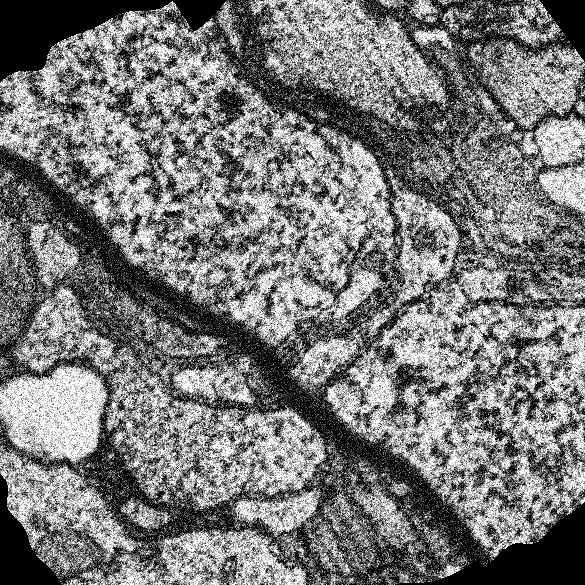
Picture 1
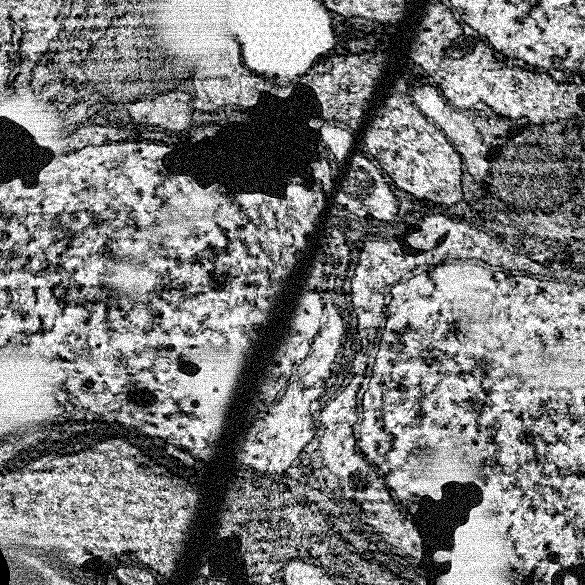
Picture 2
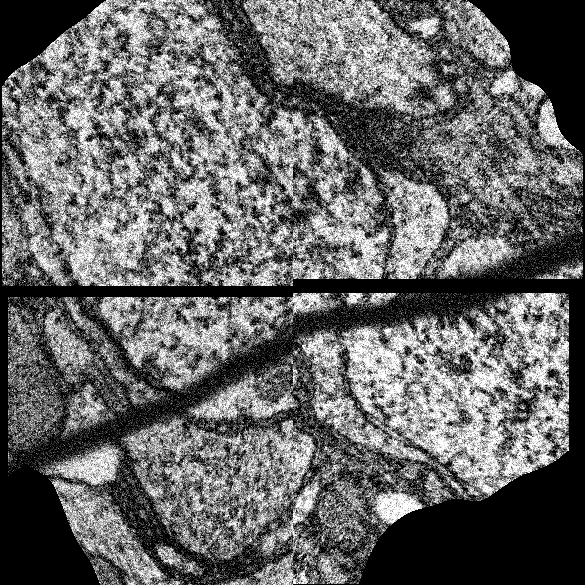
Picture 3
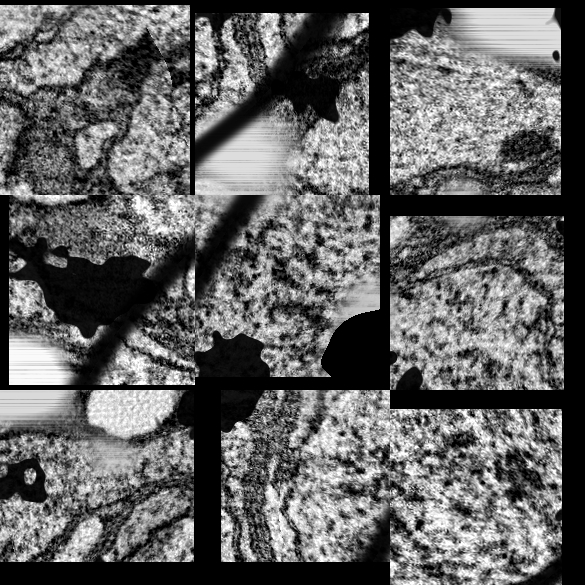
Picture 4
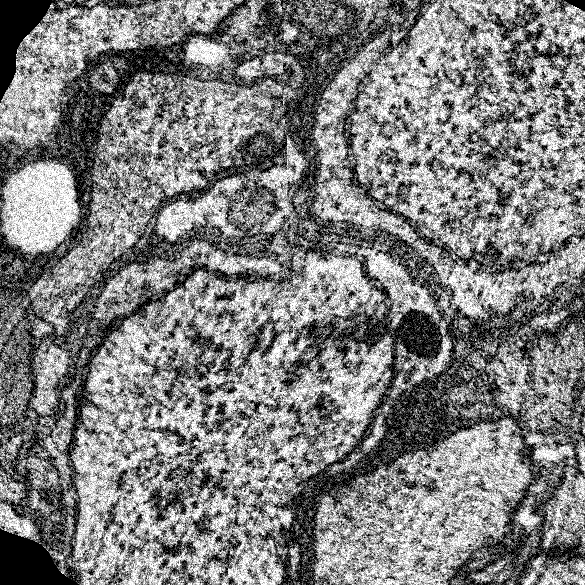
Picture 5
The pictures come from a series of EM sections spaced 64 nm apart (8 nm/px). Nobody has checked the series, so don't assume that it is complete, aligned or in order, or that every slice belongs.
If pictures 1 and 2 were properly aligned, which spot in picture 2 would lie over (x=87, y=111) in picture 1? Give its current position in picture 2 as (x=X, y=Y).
(x=50, y=259)

